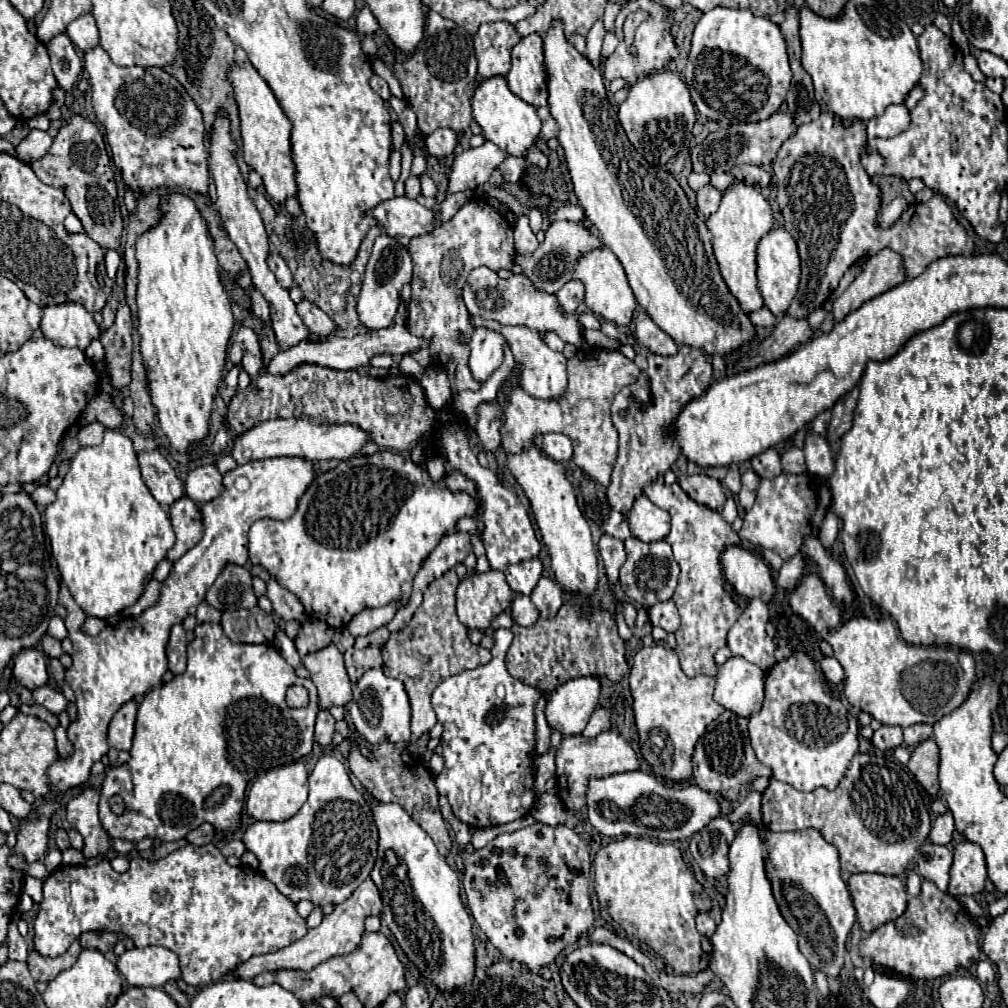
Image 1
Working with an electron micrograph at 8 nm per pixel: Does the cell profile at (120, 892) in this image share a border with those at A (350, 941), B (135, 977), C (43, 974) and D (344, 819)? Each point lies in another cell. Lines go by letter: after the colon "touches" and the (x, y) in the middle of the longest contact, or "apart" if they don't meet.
A: touches (267, 953)
B: touches (168, 949)
C: touches (57, 955)
D: touches (275, 886)

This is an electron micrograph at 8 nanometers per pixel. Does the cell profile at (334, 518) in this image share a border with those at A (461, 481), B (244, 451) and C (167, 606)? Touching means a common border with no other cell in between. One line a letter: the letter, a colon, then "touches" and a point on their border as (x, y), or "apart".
A: touches (457, 491)
B: touches (345, 459)
C: touches (277, 518)

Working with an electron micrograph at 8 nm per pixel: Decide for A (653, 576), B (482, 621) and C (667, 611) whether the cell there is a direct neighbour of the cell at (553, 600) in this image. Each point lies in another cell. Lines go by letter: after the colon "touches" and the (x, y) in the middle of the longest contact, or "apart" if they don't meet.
A: apart
B: apart
C: apart

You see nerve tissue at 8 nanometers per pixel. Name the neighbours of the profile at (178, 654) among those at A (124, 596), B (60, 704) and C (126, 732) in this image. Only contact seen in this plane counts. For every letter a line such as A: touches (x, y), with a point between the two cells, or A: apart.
A: apart
B: apart
C: apart

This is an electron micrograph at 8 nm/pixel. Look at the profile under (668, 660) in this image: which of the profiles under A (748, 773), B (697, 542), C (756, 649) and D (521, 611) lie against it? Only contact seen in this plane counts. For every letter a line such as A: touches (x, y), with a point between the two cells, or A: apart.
A: touches (712, 721)
B: touches (685, 673)
C: apart
D: apart

